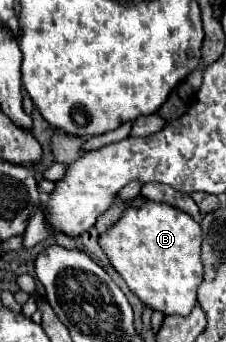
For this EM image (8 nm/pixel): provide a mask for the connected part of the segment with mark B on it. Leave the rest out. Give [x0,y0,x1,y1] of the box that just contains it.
[99,199,203,315]

